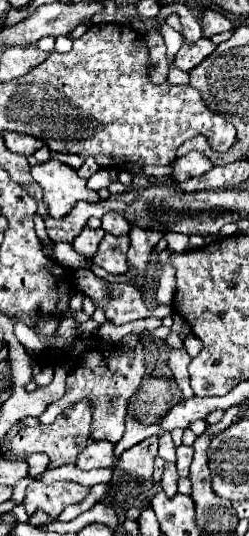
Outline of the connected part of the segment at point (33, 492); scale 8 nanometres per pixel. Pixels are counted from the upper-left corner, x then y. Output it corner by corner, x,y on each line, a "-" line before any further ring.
41,480
33,482
27,488
23,506
27,514
35,514
35,510
45,510
56,520
63,508
71,504
79,504
87,498
91,488
81,486
77,482
57,482
57,484
43,484

